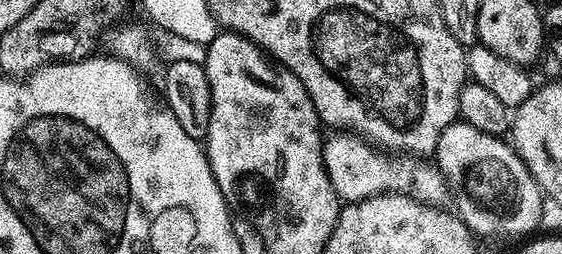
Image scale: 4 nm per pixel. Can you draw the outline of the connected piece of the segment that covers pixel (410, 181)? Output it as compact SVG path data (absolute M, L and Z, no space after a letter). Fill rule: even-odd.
M345 131L333 133L322 144L322 157L327 178L336 196L347 203L385 193L399 193L408 195L414 201L437 207L449 197L446 178L441 175L438 166L415 155L391 154L358 134Z

